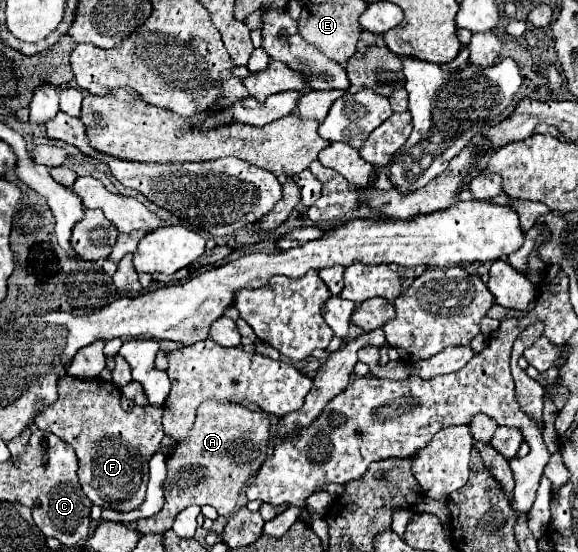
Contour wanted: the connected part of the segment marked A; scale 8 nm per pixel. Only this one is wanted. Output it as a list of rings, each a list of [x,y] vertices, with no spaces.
[[[204,401],[196,413],[196,423],[188,441],[178,443],[168,455],[166,505],[150,519],[138,521],[142,533],[164,533],[174,517],[188,505],[212,505],[218,515],[232,515],[242,485],[262,467],[270,443],[270,417],[242,405]]]

